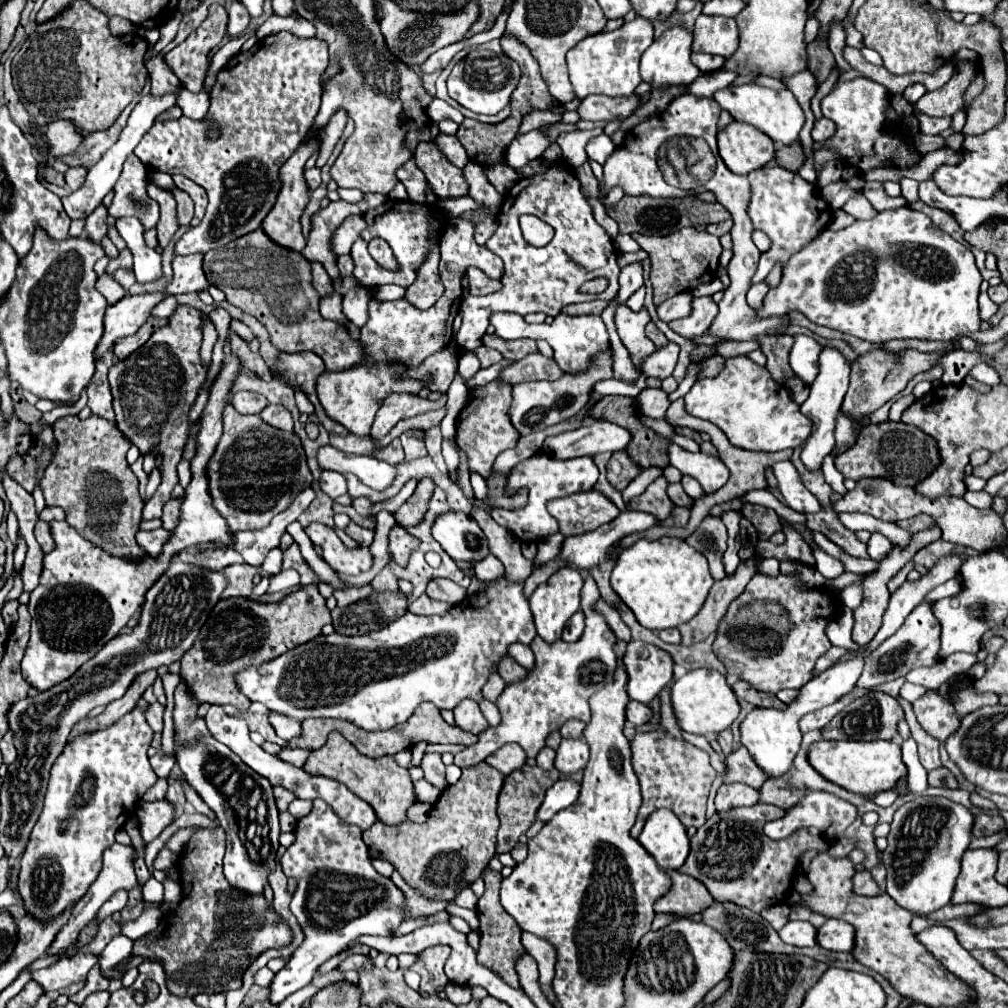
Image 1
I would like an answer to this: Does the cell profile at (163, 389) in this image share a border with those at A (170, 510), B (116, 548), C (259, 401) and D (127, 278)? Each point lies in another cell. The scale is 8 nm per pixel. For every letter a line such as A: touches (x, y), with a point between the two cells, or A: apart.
A: touches (162, 507)
B: touches (123, 434)
C: apart
D: apart

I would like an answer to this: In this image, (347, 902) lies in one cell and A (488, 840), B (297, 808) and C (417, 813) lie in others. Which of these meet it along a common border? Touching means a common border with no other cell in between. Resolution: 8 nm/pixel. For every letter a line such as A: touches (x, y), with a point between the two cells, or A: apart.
A: touches (364, 840)
B: touches (308, 812)
C: apart

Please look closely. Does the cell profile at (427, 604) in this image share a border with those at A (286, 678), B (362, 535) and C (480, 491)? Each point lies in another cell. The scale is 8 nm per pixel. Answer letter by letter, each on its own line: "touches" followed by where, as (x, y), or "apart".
A: touches (430, 615)
B: apart
C: apart

